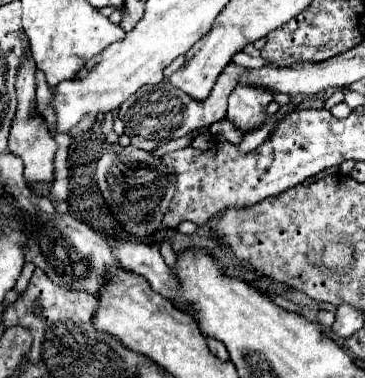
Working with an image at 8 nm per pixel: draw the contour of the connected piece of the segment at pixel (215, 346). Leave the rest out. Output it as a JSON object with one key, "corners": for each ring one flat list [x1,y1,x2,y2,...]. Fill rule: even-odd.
{"corners":[[207,337,207,347,209,347,209,351,211,351,215,357,219,357,221,361,227,361,227,359,229,359,229,353,227,353,227,349,225,349,225,345,223,345,221,341]]}

